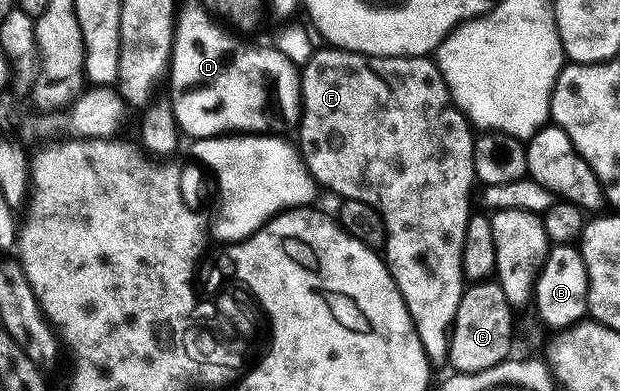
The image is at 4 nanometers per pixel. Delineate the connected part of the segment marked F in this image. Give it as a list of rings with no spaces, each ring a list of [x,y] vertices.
[[[334,47],[316,48],[306,65],[301,69],[301,116],[297,126],[299,141],[297,148],[302,156],[307,172],[315,178],[320,186],[340,193],[340,198],[349,201],[369,203],[381,215],[383,225],[387,229],[387,243],[385,246],[385,260],[391,278],[397,283],[401,291],[401,299],[405,299],[405,307],[413,319],[413,327],[421,339],[421,347],[425,351],[428,362],[432,366],[448,364],[447,348],[451,345],[451,326],[455,323],[457,307],[463,298],[465,278],[461,267],[461,251],[465,243],[465,227],[469,210],[467,210],[467,195],[471,191],[471,184],[476,184],[477,178],[473,167],[473,147],[475,137],[472,126],[455,102],[451,99],[451,92],[447,89],[445,79],[441,75],[438,64],[430,56],[426,57],[370,57],[364,53],[354,53],[348,49]]]

